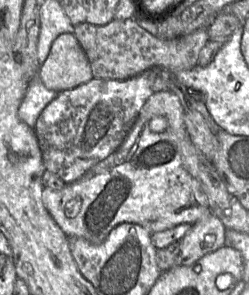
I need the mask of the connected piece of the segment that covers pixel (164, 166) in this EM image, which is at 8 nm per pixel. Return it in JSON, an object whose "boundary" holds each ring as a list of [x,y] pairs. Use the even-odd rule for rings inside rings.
{"boundary":[[[169,90],[154,92],[117,150],[62,189],[43,188],[43,204],[67,237],[81,237],[92,244],[100,244],[120,223],[138,224],[153,234],[182,223],[194,224],[211,212],[199,182],[182,165],[181,141],[190,138],[184,115],[185,110],[176,94]],[[158,116],[164,117],[168,123],[166,130],[161,133],[152,132],[149,128],[150,120]]]}

